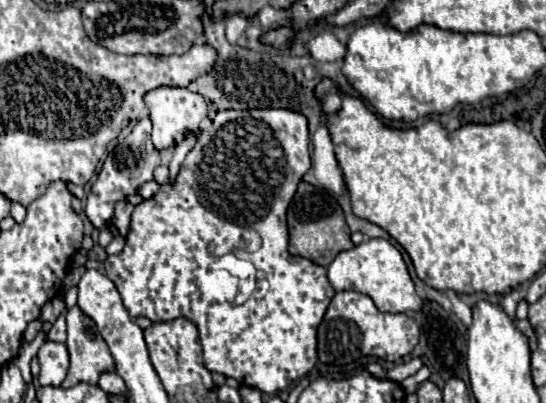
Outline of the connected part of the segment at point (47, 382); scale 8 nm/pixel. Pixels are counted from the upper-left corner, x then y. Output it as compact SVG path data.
M45 340L37 352L37 360L41 364L39 384L41 386L61 386L69 368L69 354L63 342Z

